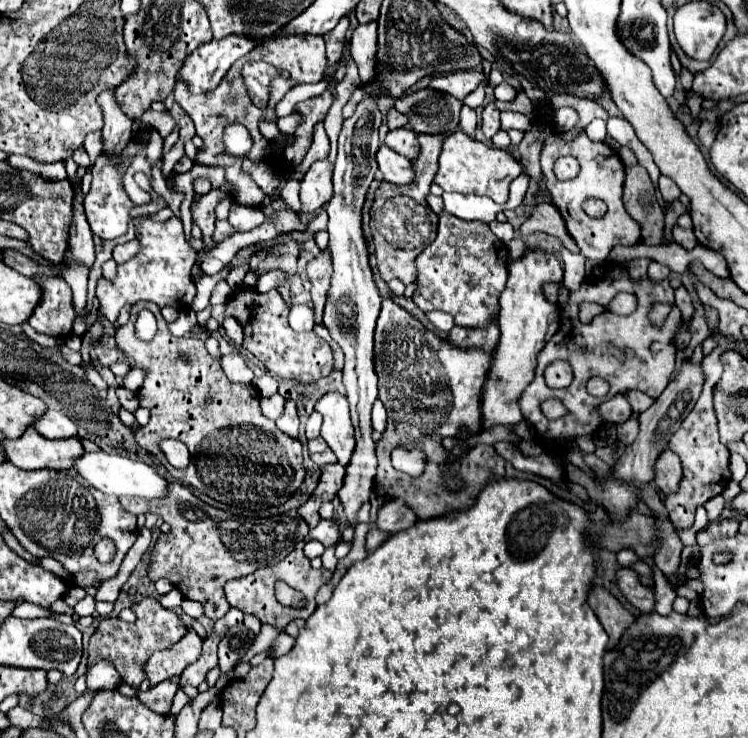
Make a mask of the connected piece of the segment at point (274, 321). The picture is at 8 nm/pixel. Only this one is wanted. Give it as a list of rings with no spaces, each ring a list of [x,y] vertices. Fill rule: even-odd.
[[[252,289],[238,291],[226,303],[226,317],[234,317],[244,327],[242,347],[250,351],[256,359],[260,359],[266,365],[266,369],[276,377],[312,383],[332,373],[330,345],[314,331],[296,333],[288,325],[288,305],[276,289],[268,293],[256,293]]]

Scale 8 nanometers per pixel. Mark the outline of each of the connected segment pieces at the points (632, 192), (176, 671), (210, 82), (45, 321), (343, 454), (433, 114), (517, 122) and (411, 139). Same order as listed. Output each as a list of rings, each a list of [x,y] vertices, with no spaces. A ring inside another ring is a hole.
[[[628,167],[624,181],[624,205],[642,227],[642,243],[664,245],[664,211],[644,167]]]
[[[192,629],[176,645],[162,651],[154,651],[150,659],[144,663],[144,673],[150,681],[150,687],[158,685],[164,679],[180,677],[186,665],[196,661],[200,653],[202,653],[202,639]]]
[[[228,35],[222,39],[212,39],[200,45],[180,69],[178,79],[188,81],[192,93],[206,93],[216,89],[220,79],[232,67],[232,63],[244,57],[254,47],[262,45],[266,39],[250,39],[240,35]]]
[[[34,277],[44,289],[44,301],[34,309],[28,323],[38,331],[52,337],[68,337],[72,333],[74,309],[72,293],[62,277]]]
[[[328,393],[316,403],[316,411],[324,417],[322,439],[338,457],[338,463],[346,467],[354,451],[354,433],[350,423],[350,409],[346,397],[340,393]]]
[[[430,89],[412,91],[394,105],[400,113],[410,119],[410,125],[416,133],[444,133],[458,125],[462,101],[450,97],[448,93],[440,93]]]
[[[502,111],[500,119],[502,119],[502,129],[504,131],[508,131],[508,129],[524,131],[528,127],[528,119],[522,113],[516,113],[516,111]]]
[[[396,129],[396,131],[388,131],[384,143],[394,149],[396,153],[408,157],[408,159],[416,159],[420,153],[420,143],[416,139],[416,133],[412,133],[410,129]]]

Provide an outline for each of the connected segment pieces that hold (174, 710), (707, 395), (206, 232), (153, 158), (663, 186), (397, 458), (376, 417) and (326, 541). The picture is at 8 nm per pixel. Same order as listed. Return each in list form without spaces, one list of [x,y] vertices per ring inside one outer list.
[[[178,689],[172,701],[173,702],[170,710],[170,715],[176,716],[180,713],[180,711],[182,711],[184,705],[190,701],[190,697],[186,697],[186,695],[184,695],[184,691],[182,691],[182,689]]]
[[[716,347],[710,355],[704,357],[702,361],[702,369],[706,373],[706,383],[704,383],[704,391],[698,399],[698,403],[694,405],[694,409],[688,413],[688,417],[682,421],[680,429],[670,437],[668,441],[668,449],[672,449],[680,461],[682,461],[682,481],[676,493],[672,493],[672,499],[664,499],[664,505],[668,509],[670,521],[676,529],[686,529],[692,527],[694,523],[694,515],[696,509],[700,505],[704,505],[708,499],[720,495],[728,481],[730,481],[730,469],[728,469],[728,459],[730,459],[730,451],[726,449],[726,445],[720,443],[718,439],[718,429],[716,429],[716,415],[712,409],[712,389],[716,385],[716,379],[720,379],[722,373],[722,363],[720,363],[720,355],[722,355],[722,347]]]
[[[212,189],[208,195],[202,195],[198,201],[192,203],[192,217],[194,221],[198,223],[198,227],[202,229],[202,241],[204,241],[204,251],[210,251],[216,243],[214,243],[214,221],[216,221],[216,215],[214,215],[214,207],[218,203],[218,199],[226,197],[224,191],[218,191],[218,189]]]
[[[152,131],[150,133],[150,141],[146,145],[146,153],[148,153],[148,161],[154,165],[160,161],[160,155],[162,155],[162,137],[158,135],[158,131]]]
[[[661,175],[659,178],[658,189],[661,191],[663,200],[667,205],[678,199],[681,195],[681,191],[674,181],[664,175]]]
[[[396,447],[392,451],[392,463],[394,463],[394,467],[398,471],[404,471],[404,473],[412,475],[412,477],[418,477],[418,475],[424,473],[424,461],[426,461],[426,455],[420,449],[408,451],[404,447],[402,449]]]
[[[380,401],[374,403],[372,423],[374,423],[374,431],[378,431],[378,433],[384,433],[386,431],[386,409],[384,409],[384,405]]]
[[[320,519],[320,523],[310,531],[310,539],[318,539],[324,547],[330,547],[338,541],[340,527],[334,519]]]

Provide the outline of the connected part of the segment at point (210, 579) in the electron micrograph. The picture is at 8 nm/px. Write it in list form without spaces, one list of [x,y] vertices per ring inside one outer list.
[[[174,481],[168,489],[168,497],[160,501],[144,499],[120,499],[124,509],[140,513],[156,513],[168,525],[170,532],[161,533],[156,541],[156,553],[148,559],[148,579],[158,581],[166,577],[186,599],[204,605],[204,615],[212,621],[224,617],[230,609],[224,597],[224,583],[254,573],[256,569],[280,563],[288,553],[294,551],[296,543],[308,535],[308,523],[298,515],[296,509],[272,515],[260,515],[260,525],[252,517],[236,521],[228,517],[228,511],[210,507],[200,501],[188,487]]]

